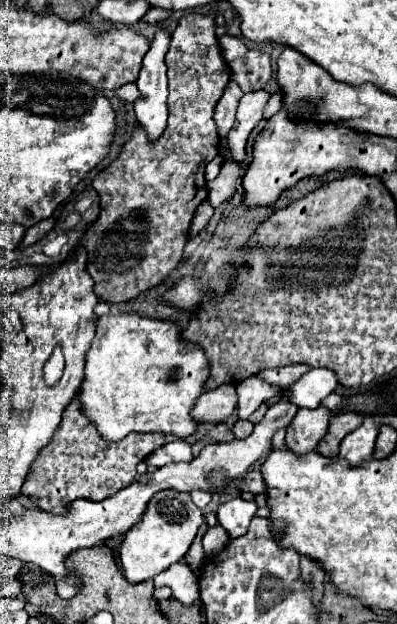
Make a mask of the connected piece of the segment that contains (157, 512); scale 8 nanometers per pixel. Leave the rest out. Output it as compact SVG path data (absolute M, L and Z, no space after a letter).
M175 489L155 493L141 521L127 531L125 541L121 545L121 565L125 579L129 583L143 583L159 575L161 571L169 569L169 565L181 561L187 549L191 547L201 523L203 523L203 513L191 501L189 493L179 493Z

